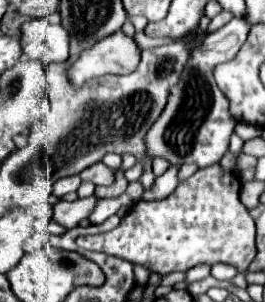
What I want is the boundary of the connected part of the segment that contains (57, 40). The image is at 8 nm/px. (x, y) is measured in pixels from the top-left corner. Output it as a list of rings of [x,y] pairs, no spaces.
[[[32,19],[22,25],[22,53],[44,65],[64,63],[70,57],[70,35],[48,19]]]

